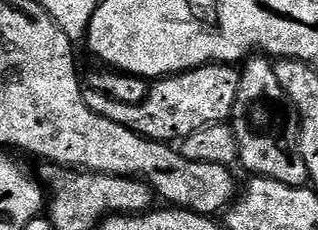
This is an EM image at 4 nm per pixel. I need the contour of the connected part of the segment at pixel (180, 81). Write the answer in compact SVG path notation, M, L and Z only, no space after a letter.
M213 64L183 70L180 74L169 74L167 78L153 81L146 100L136 106L110 100L110 96L91 88L84 90L84 99L86 108L98 116L106 116L106 120L114 120L114 124L122 124L122 128L130 128L130 132L140 134L151 142L176 144L198 132L198 128L228 122L232 117L234 100L238 100L239 83L240 70L235 65Z

